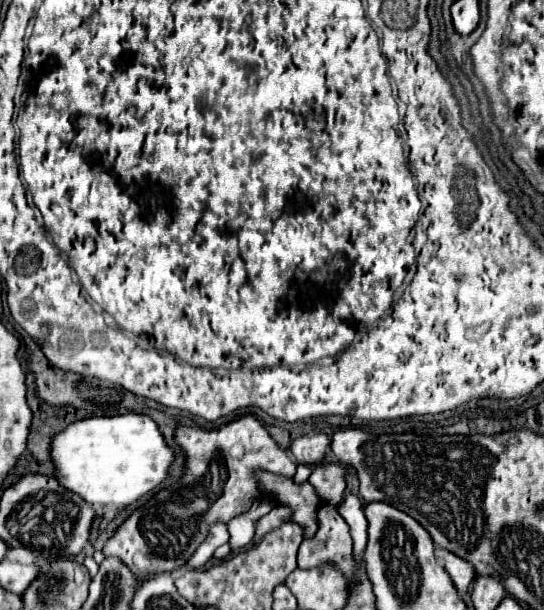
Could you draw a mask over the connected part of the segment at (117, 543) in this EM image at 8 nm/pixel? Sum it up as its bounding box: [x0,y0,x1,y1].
[103,416,297,586]

